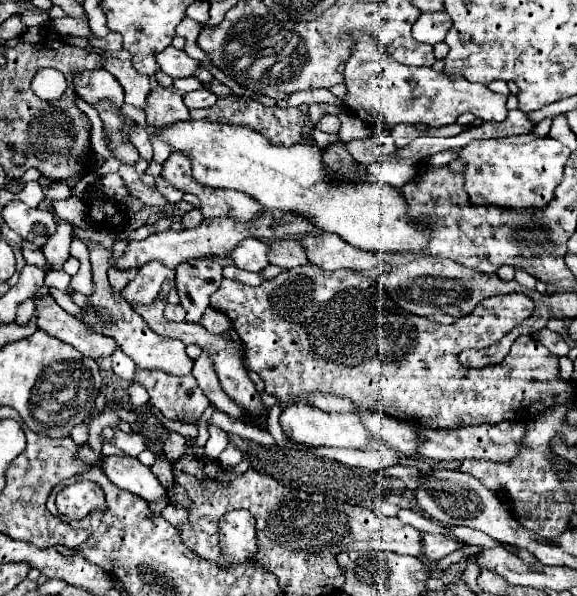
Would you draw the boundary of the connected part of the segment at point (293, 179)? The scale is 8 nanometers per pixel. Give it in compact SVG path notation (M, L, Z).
M207 120L177 122L159 130L159 138L173 150L191 156L193 178L211 188L233 188L249 194L267 210L291 210L307 216L321 230L339 234L351 246L375 254L415 252L427 246L427 234L419 234L405 216L405 198L385 182L339 184L325 178L317 146L271 146L259 132L247 126L213 124Z

